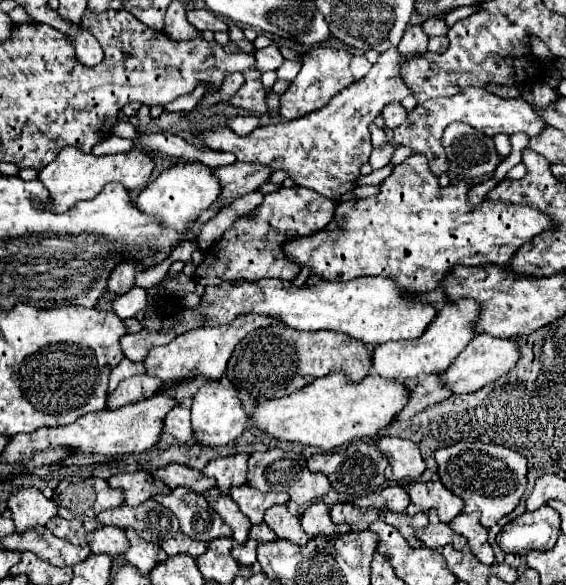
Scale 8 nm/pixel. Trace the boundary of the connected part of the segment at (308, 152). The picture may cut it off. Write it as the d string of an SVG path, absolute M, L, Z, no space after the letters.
M399 51L381 53L377 63L363 79L339 91L339 95L335 95L327 107L299 119L257 127L247 137L235 135L229 127L217 127L209 123L195 129L195 133L203 133L203 143L213 151L231 151L239 161L257 161L271 171L287 171L297 185L335 199L353 189L353 183L359 177L359 167L369 161L373 151L369 133L371 121L387 103L403 101L407 97L407 87L403 87L403 81L399 79L399 59L409 57L401 57Z

